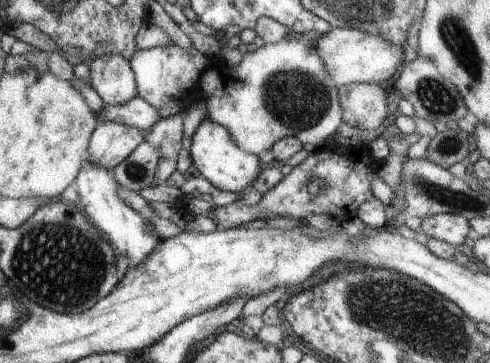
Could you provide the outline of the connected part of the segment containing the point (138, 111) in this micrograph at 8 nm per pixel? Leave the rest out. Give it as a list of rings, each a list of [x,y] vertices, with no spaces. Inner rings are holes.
[[[138,95],[124,104],[106,105],[99,113],[94,113],[97,126],[113,122],[138,127],[142,132],[162,120],[158,111]]]

